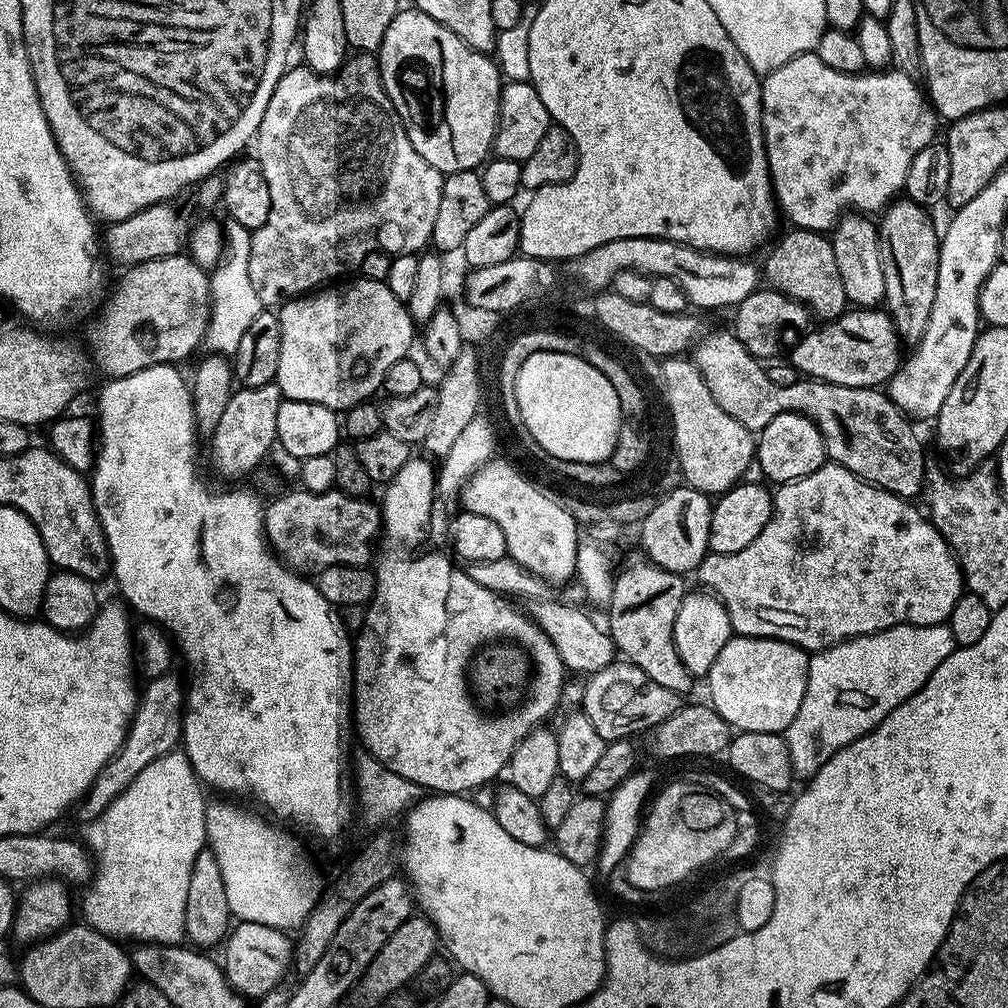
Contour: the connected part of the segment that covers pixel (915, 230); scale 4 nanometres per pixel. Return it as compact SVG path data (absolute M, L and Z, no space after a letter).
M897 198L884 209L878 220L878 239L884 275L883 303L901 341L918 342L922 338L926 322L930 322L930 306L934 304L940 236L938 228L936 232L931 218L924 212L927 211L913 200Z

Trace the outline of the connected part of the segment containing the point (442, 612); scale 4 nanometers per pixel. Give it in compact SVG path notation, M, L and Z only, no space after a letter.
M388 552L377 557L374 567L374 591L363 613L364 625L360 637L354 640L354 732L364 743L363 751L373 756L394 774L414 782L422 790L430 789L436 794L464 794L467 788L477 790L485 787L496 775L501 775L514 750L536 728L532 724L532 688L538 680L538 664L532 654L532 623L511 608L511 603L498 598L497 593L486 590L473 582L463 571L456 572L457 565L447 555L410 558L398 552Z

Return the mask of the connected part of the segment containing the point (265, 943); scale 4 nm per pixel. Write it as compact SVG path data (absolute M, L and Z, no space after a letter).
M237 923L231 929L224 948L222 967L229 984L245 998L261 998L278 988L284 976L284 964L293 963L293 941L283 932L261 924Z

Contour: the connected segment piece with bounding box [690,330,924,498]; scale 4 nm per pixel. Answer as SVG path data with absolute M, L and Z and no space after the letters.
M731 331L712 332L707 336L708 333L691 349L691 363L716 405L745 432L758 434L770 426L778 414L799 412L812 421L824 440L827 459L852 473L857 481L897 498L919 494L920 482L924 478L924 452L915 434L908 429L909 421L893 411L889 401L877 389L846 388L811 378L800 378L777 388L767 383L764 385L758 377L752 376L748 369L748 352Z

